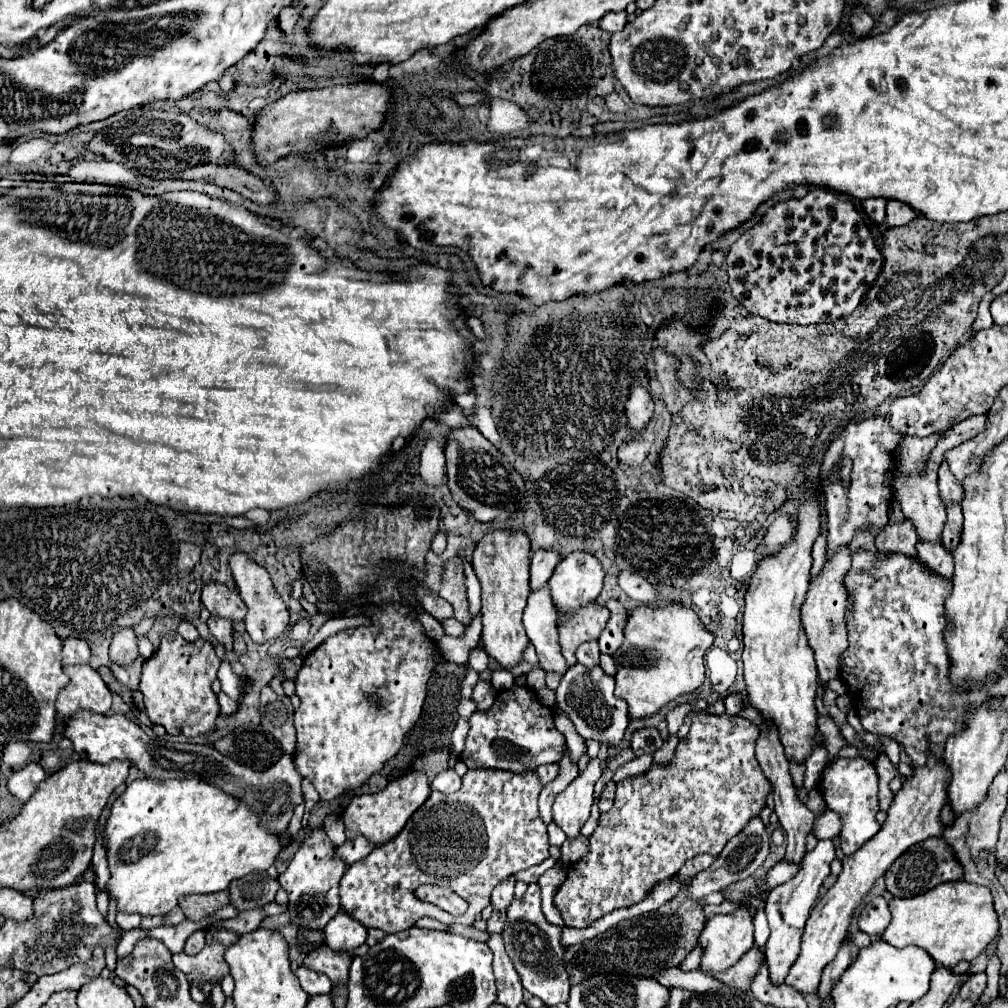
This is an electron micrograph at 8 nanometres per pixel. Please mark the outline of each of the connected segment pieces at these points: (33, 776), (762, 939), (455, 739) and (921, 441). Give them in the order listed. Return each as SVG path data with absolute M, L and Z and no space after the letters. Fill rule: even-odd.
M32 762L26 764L22 770L14 772L8 778L8 790L12 796L16 796L20 802L28 802L28 798L34 794L38 784L46 778L46 772L42 770L40 764Z
M756 910L754 914L754 944L758 948L762 948L768 940L768 934L770 934L770 928L768 928L768 922L766 922L766 914L764 910Z
M460 718L454 732L452 732L452 752L454 756L460 756L462 750L464 750L464 738L468 734L468 720Z
M932 434L928 438L914 438L914 436L904 436L902 442L896 448L896 464L902 474L914 474L920 464L924 464L924 458L928 452L934 448L938 440L938 434Z

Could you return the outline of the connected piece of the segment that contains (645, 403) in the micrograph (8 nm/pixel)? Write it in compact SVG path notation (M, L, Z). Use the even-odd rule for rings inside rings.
M634 382L630 398L628 398L628 408L626 408L626 416L628 416L630 428L636 430L636 432L642 432L644 426L652 418L652 410L654 410L654 402L652 402L650 394L646 392L644 386Z

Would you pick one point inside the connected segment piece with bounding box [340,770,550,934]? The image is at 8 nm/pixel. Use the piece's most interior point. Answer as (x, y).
(490, 829)

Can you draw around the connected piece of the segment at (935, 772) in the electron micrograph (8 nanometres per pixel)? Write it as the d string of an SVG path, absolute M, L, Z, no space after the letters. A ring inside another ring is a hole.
M934 754L928 756L928 762L924 766L912 766L912 770L914 774L908 776L902 782L902 788L894 794L894 800L886 812L886 822L882 824L880 832L874 838L870 838L860 848L860 852L842 858L844 868L842 874L838 876L838 882L812 908L804 928L798 960L794 962L786 978L786 984L796 988L798 992L804 994L818 990L824 966L834 960L842 940L848 936L848 924L852 920L854 910L858 908L862 898L870 892L874 882L880 876L884 876L890 864L912 844L918 844L926 838L942 838L944 824L940 822L940 812L948 802L948 782L952 774L948 766L942 760L938 760Z

